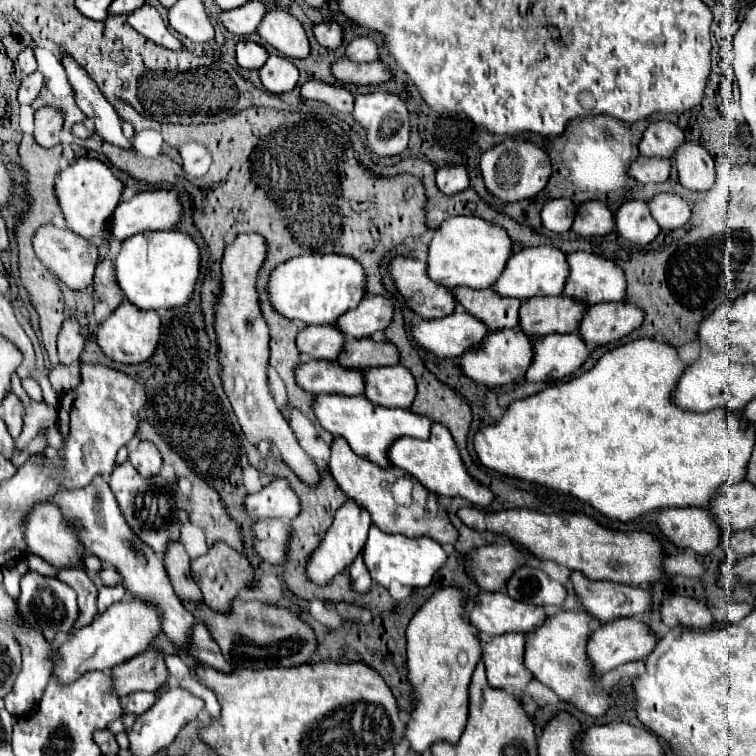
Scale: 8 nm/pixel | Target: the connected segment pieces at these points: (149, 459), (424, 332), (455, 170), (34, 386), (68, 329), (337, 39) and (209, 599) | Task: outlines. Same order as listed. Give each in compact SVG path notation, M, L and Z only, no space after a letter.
M138 441L134 443L134 451L130 451L130 463L134 469L144 477L154 477L160 473L162 457L154 443L150 441Z
M460 309L440 319L418 321L410 331L418 347L444 359L460 357L470 347L478 345L486 337L486 333L488 329L482 321Z
M458 165L458 167L440 169L436 173L436 185L444 195L454 195L454 193L460 193L460 191L468 189L470 181L468 181L466 169L462 165Z
M22 379L22 387L24 387L24 391L28 393L30 399L34 399L34 401L40 401L40 399L42 399L40 385L38 385L34 379Z
M74 317L66 319L62 329L60 329L60 335L58 335L58 357L60 357L60 363L62 365L70 365L70 363L78 361L82 349L84 349L84 337L80 333L78 321Z
M318 23L312 31L316 41L326 49L336 49L342 43L342 29L336 23Z
M216 541L206 555L198 557L192 561L190 565L192 569L192 577L194 581L198 583L200 591L202 591L202 597L204 597L204 603L214 609L214 611L222 611L222 613L228 613L230 611L230 603L234 599L234 595L240 591L240 589L248 589L252 585L252 579L254 579L254 569L252 565L248 563L248 559L238 553L236 549L228 547L226 543L222 541Z

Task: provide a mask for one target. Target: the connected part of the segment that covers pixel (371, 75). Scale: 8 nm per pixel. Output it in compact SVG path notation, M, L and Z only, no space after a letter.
M338 59L330 71L340 83L354 83L354 85L376 85L390 79L388 67L384 67L378 61L354 63L350 59Z

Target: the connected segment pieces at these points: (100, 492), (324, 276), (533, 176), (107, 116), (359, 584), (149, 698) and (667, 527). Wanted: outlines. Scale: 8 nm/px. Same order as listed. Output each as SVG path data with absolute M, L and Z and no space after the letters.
M98 475L98 479L94 479L84 489L60 487L58 493L48 499L48 503L56 505L62 511L64 519L76 527L76 535L86 551L96 555L102 565L110 565L122 575L122 583L132 597L158 607L158 611L162 613L162 633L182 649L182 645L188 643L188 633L196 619L190 611L184 609L184 605L176 597L164 571L164 563L154 551L150 551L150 547L146 547L146 543L142 543L142 539L138 539L138 535L134 535L134 531L130 531L126 519L122 519L122 511L110 485Z
M302 255L286 263L280 263L268 283L268 295L274 311L290 321L300 321L304 325L334 325L334 321L354 309L364 297L366 277L362 265L352 257L344 255Z
M506 139L482 155L480 171L484 177L486 189L494 197L508 201L508 203L516 203L516 201L530 199L536 193L540 193L548 183L552 167L550 167L550 159L546 151L536 147L534 143L522 141L522 139Z
M64 55L62 65L68 75L68 83L74 89L76 103L82 109L82 113L92 121L94 131L110 145L134 151L132 139L124 135L124 121L114 111L114 107L104 99L104 95L88 77L88 73L70 55Z
M358 555L358 559L350 565L350 589L354 593L366 593L372 589L372 579L362 561L362 555Z
M136 691L130 693L126 697L122 697L122 709L126 715L142 715L144 711L148 711L156 701L154 693L146 693L146 691Z
M696 507L662 509L656 517L656 525L662 539L670 541L676 549L692 549L698 555L708 555L718 549L724 535L712 515Z

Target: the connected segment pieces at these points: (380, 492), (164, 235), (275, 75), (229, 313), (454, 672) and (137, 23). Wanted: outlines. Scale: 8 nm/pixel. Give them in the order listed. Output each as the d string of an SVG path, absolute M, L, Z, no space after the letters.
M336 437L332 441L332 477L338 479L338 487L352 499L356 501L362 509L370 513L370 519L376 527L380 527L386 533L400 533L408 537L430 537L442 545L452 545L458 539L458 531L448 519L448 513L438 505L438 497L434 493L426 491L418 481L412 483L412 501L410 507L400 505L392 493L392 483L400 479L400 469L396 467L378 467L376 463L370 463L364 457L354 455L350 451L350 445Z
M156 231L156 233L138 233L122 241L122 247L114 259L114 279L122 291L124 301L130 301L138 309L174 309L190 301L196 279L198 279L198 245L190 235L180 231Z
M270 55L264 67L260 69L260 81L266 91L270 93L286 93L292 91L298 83L298 69L288 61L286 57L280 55Z
M246 233L238 235L232 245L226 247L222 257L222 289L214 305L214 331L218 341L218 363L220 379L224 391L230 399L230 405L238 417L242 433L256 447L260 441L278 449L280 459L300 477L308 487L316 487L322 479L322 471L314 465L308 453L300 447L294 431L288 421L276 409L274 399L268 393L266 385L266 367L268 367L268 327L260 315L256 277L266 259L268 245L260 235Z
M446 587L444 591L436 591L412 617L406 637L408 637L408 683L412 687L412 713L406 723L404 739L408 741L408 749L412 753L424 755L434 743L446 741L456 745L460 739L466 719L468 719L468 685L476 663L480 659L478 647L478 631L464 619L466 613L466 593L460 587Z
M142 5L138 11L132 11L128 15L130 27L134 27L140 35L150 39L156 45L162 45L166 49L182 49L182 43L176 39L176 35L164 25L160 13L152 5Z

